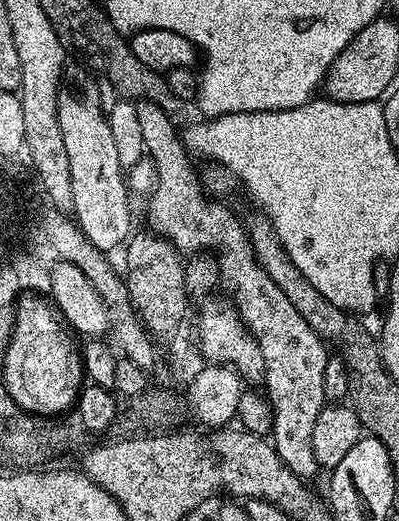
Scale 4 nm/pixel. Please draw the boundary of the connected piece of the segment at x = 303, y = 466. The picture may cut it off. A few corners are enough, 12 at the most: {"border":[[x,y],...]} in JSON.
{"border":[[136,105],[158,168],[149,231],[218,252],[221,283],[266,359],[274,449],[320,472],[312,426],[327,345],[210,201],[171,113]]}

